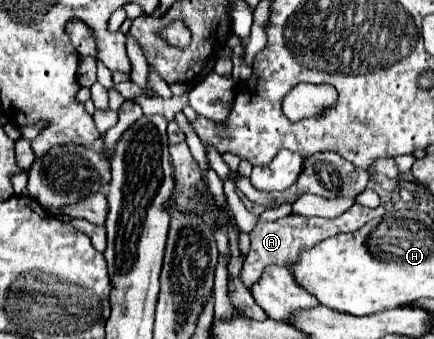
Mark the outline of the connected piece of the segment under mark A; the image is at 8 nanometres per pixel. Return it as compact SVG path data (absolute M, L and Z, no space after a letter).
M353 204L347 212L343 212L341 216L327 220L327 218L309 218L309 216L297 216L297 214L289 214L283 216L275 222L259 222L251 232L251 250L243 260L243 268L239 272L239 280L243 282L245 288L249 288L249 284L255 284L261 278L261 272L265 266L269 264L285 264L289 268L293 268L293 264L299 260L299 254L303 248L313 248L315 244L319 244L321 240L327 240L329 236L335 236L339 232L355 232L357 228L361 228L365 222L383 216L383 208L363 208L359 204Z

